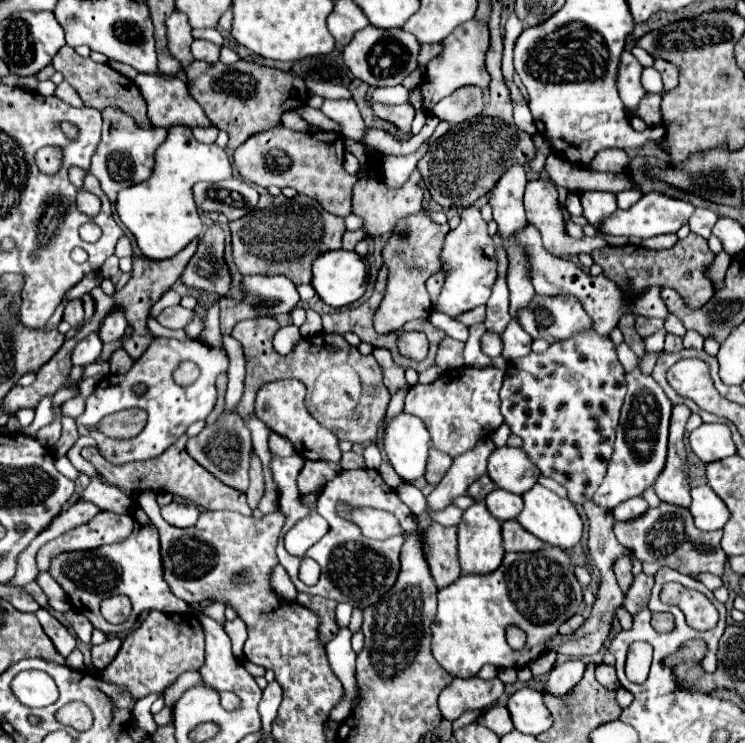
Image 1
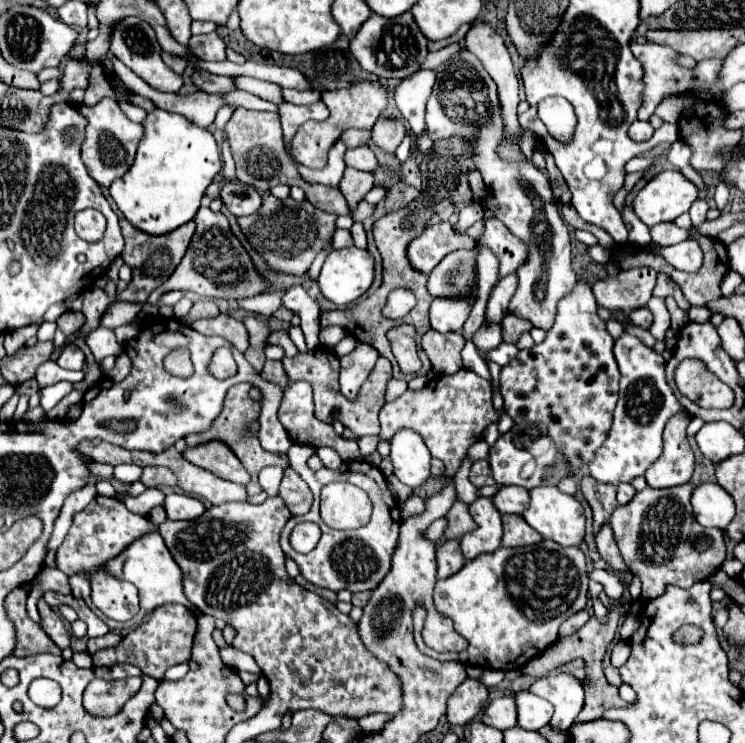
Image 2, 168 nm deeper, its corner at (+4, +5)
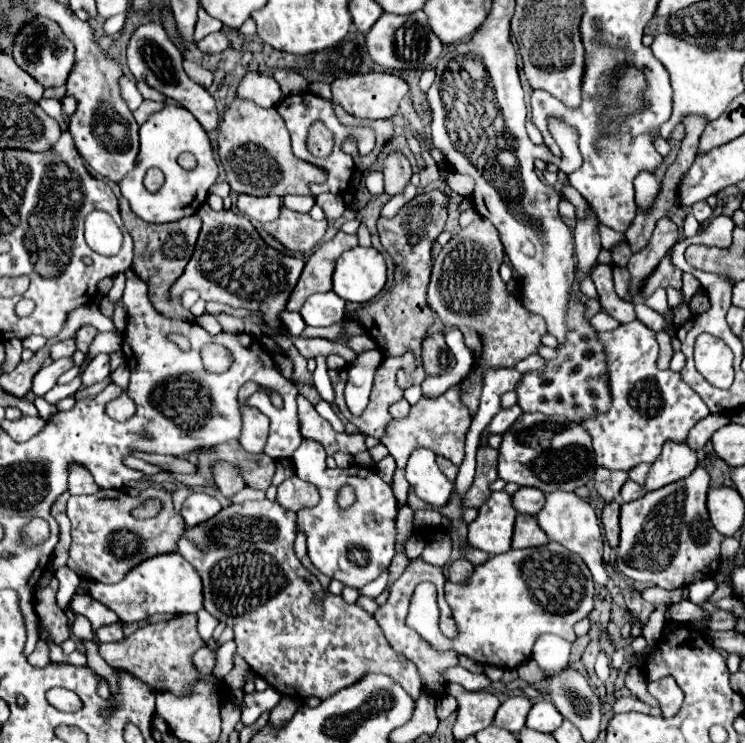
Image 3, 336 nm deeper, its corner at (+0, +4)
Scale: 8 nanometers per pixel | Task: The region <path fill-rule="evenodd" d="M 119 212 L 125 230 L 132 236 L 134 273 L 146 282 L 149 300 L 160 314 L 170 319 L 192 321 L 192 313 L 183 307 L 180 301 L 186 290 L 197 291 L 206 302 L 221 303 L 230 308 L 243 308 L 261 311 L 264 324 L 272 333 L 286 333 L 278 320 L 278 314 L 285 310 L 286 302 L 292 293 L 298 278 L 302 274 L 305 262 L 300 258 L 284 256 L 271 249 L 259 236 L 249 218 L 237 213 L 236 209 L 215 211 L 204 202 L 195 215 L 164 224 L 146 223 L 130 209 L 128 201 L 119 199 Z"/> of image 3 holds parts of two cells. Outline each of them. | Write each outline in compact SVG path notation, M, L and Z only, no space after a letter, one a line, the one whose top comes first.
M119 199L119 212L125 230L132 236L133 240L133 261L131 268L134 273L146 282L148 287L149 300L160 314L170 319L184 319L192 321L192 313L181 304L179 298L169 298L170 286L173 285L182 272L185 271L186 264L190 261L196 240L198 239L202 222L199 215L189 215L184 219L164 224L146 223L139 219L130 209L128 201Z
M204 202L197 215L202 226L192 257L180 278L170 286L169 298L180 298L184 291L194 290L206 302L261 311L264 324L272 333L286 333L278 320L278 314L285 310L305 262L300 258L284 256L268 247L249 218L237 213L234 208L215 211Z

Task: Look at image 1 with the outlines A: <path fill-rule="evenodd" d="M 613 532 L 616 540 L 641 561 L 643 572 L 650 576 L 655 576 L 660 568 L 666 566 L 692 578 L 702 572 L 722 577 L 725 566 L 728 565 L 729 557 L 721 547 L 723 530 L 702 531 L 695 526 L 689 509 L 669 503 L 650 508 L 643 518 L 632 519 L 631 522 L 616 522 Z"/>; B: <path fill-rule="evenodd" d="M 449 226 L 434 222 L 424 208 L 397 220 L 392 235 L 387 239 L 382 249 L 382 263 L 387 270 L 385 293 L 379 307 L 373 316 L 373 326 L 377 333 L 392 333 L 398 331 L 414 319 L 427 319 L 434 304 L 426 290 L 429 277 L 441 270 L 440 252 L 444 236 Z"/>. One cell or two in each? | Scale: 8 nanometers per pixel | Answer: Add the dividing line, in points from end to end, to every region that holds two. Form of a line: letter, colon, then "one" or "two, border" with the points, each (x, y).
A: one
B: one

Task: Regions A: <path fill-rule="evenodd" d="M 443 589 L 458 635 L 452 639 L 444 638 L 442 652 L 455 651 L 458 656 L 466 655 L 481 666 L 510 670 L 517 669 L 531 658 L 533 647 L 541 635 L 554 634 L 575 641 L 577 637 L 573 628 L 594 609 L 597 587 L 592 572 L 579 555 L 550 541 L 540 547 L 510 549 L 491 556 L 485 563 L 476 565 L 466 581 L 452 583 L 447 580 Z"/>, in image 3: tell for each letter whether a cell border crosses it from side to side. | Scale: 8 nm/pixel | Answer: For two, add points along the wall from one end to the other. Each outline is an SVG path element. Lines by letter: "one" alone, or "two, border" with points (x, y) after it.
A: one

